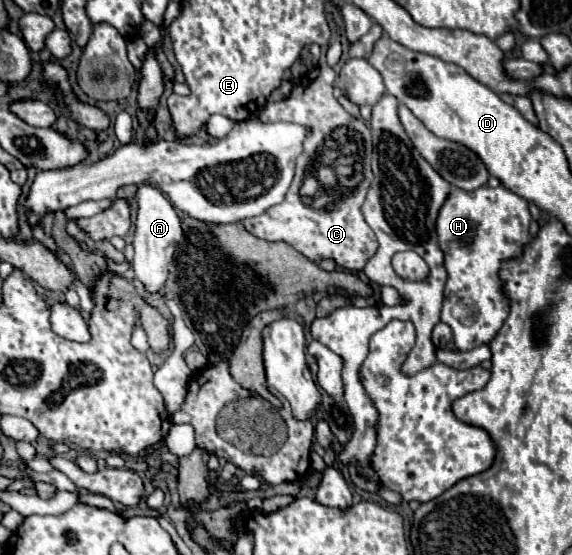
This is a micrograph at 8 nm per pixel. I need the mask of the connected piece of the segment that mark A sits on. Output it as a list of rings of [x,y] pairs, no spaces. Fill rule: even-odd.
[[[144,183],[138,193],[138,217],[136,217],[136,231],[134,231],[134,259],[132,269],[136,277],[144,283],[146,293],[160,293],[166,285],[168,271],[174,264],[174,253],[178,244],[184,239],[181,220],[172,203],[152,185]]]

